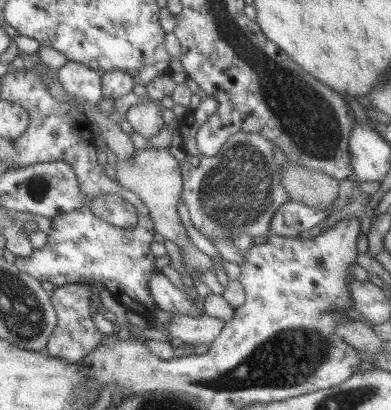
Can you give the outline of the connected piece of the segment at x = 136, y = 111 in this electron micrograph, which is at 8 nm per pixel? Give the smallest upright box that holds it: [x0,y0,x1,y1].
[126,99,167,140]

